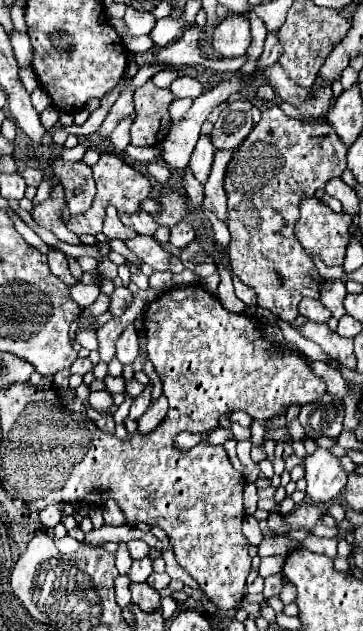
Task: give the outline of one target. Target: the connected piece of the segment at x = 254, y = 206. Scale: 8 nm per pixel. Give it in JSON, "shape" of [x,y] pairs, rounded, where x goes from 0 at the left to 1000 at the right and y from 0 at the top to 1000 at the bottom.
{"shape":[[[766,166],[722,176],[722,189],[678,223],[645,239],[639,258],[628,258],[628,277],[617,281],[617,300],[628,306],[628,366],[639,372],[628,388],[639,433],[683,455],[705,461],[705,480],[744,490],[760,502],[804,509],[821,499],[821,480],[837,471],[876,474],[882,436],[860,407],[848,407],[810,376],[810,353],[821,347],[821,319],[854,312],[871,300],[887,300],[909,284],[926,284],[953,268],[953,233],[937,227],[915,195],[860,192],[843,195],[815,185],[782,182]]]}

